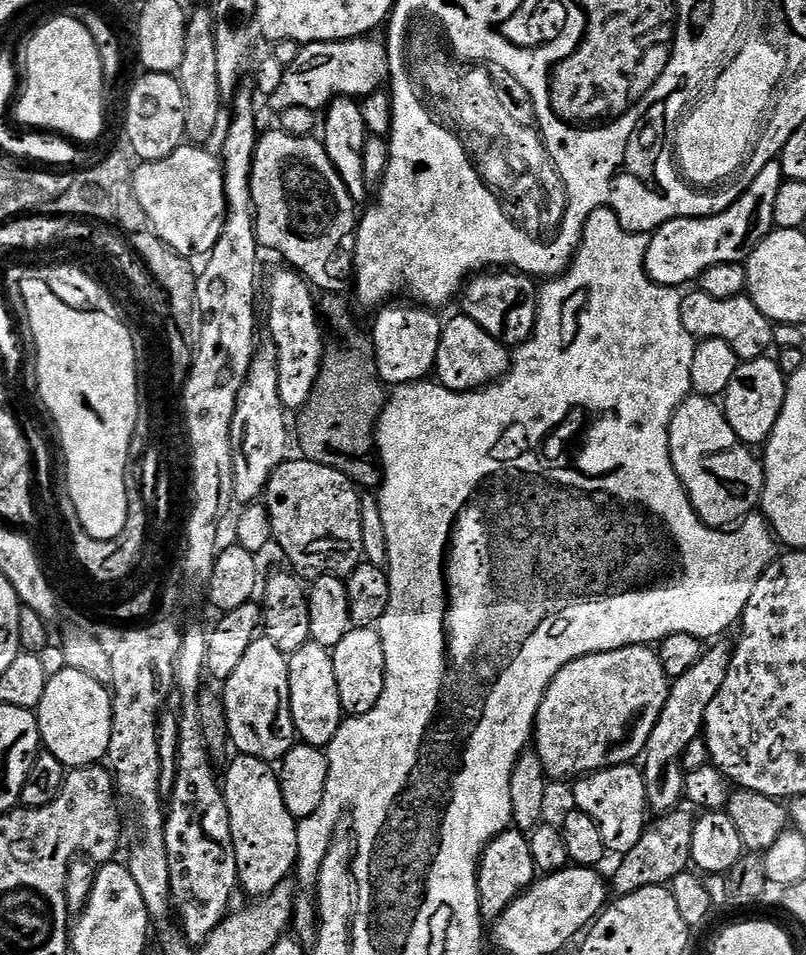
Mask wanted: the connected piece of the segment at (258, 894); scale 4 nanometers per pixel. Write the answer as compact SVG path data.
M238 754L234 756L234 760L231 762L227 772L226 778L224 777L222 787L224 789L224 801L227 806L227 814L230 815L230 830L231 840L234 842L235 850L235 862L236 862L236 877L237 883L241 888L242 892L246 892L252 896L252 898L263 898L269 893L273 892L274 889L283 885L282 881L287 875L290 876L295 869L297 860L297 819L286 810L285 799L282 798L281 786L279 781L279 775L275 770L275 767L267 760L254 758L253 755L242 755Z

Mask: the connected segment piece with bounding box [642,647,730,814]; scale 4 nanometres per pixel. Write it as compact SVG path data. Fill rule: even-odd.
M709 647L693 668L671 681L668 701L650 734L642 757L648 807L653 813L674 812L681 807L684 800L684 751L690 746L690 742L701 735L706 706L714 702L714 694L718 694L722 682L726 680L729 659L729 649Z

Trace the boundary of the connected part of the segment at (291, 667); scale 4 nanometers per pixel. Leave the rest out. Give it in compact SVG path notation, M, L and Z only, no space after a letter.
M313 642L302 646L288 656L288 681L290 682L290 714L294 718L297 737L303 743L321 750L338 734L346 719L342 698L338 698L338 681L334 679L334 658L329 649Z

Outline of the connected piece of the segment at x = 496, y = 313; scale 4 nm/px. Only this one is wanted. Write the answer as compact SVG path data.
M511 270L478 273L467 281L461 298L461 313L477 322L486 334L507 348L520 347L536 328L538 286L528 275Z

